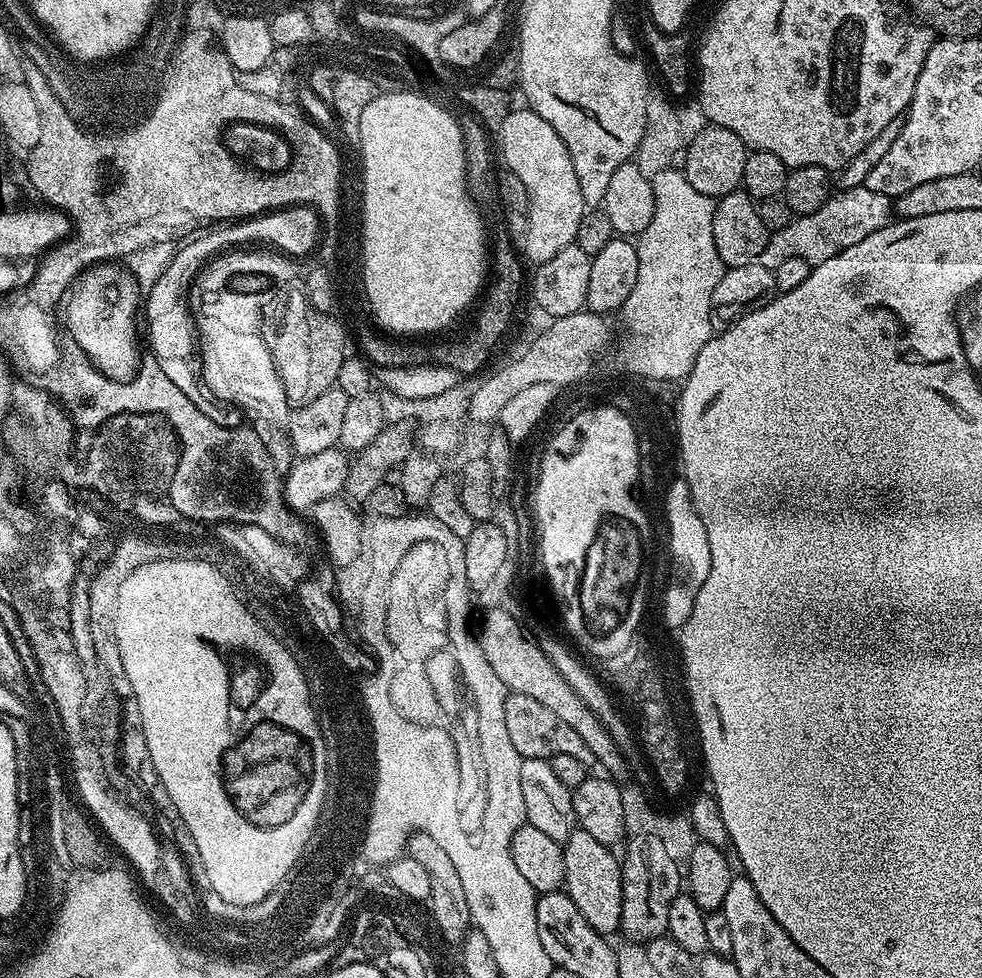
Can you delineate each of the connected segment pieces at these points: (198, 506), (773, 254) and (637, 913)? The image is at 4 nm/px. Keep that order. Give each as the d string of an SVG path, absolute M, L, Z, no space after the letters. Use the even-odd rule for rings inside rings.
M144 354L135 378L127 381L122 394L128 398L128 412L132 404L136 408L156 408L153 414L163 416L179 439L180 457L169 494L181 517L188 522L253 524L284 544L303 546L308 540L308 528L284 499L284 480L270 462L263 435L255 427L220 426L171 378L169 369L160 365L155 356Z
M863 186L837 191L823 206L814 210L814 214L796 216L782 230L771 233L758 263L771 269L788 258L802 258L811 266L821 264L826 258L834 258L834 254L846 250L846 246L854 246L854 242L862 242L862 238L874 234L874 230L884 228L893 216L893 197Z
M645 832L644 834L632 834L627 837L626 845L628 844L628 849L625 850L622 867L620 873L622 874L622 918L620 919L619 931L621 933L625 932L632 940L642 940L642 942L649 942L652 939L657 939L662 935L665 935L668 931L668 919L670 918L670 902L674 902L674 898L681 895L682 892L682 868L681 865L676 864L674 858L670 858L670 853L667 851L663 845L660 838L656 837L654 834Z

